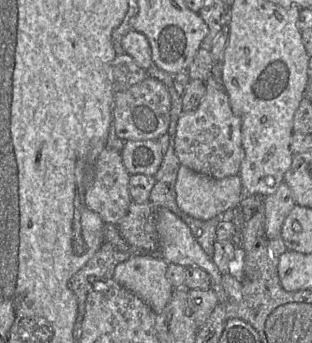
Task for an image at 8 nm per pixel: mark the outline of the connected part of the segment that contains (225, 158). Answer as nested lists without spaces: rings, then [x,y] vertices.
[[[209,76],[206,92],[195,110],[182,112],[176,126],[175,153],[181,165],[215,179],[239,175],[244,158],[241,140],[241,119],[230,107],[227,92],[221,80]]]

